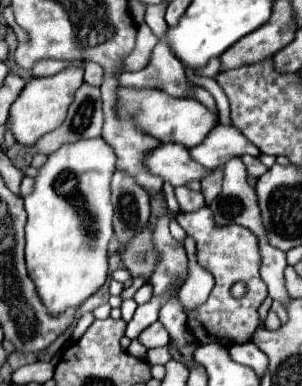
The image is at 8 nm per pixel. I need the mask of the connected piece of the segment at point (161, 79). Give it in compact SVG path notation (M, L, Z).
M158 43L154 47L152 59L142 71L120 73L118 81L120 81L120 85L126 85L126 87L132 85L132 87L162 89L172 97L192 97L192 99L200 101L204 107L208 107L210 111L216 111L214 97L204 87L194 85L186 77L184 65L180 65L180 61L176 57L172 57L168 45L164 45L164 43Z

